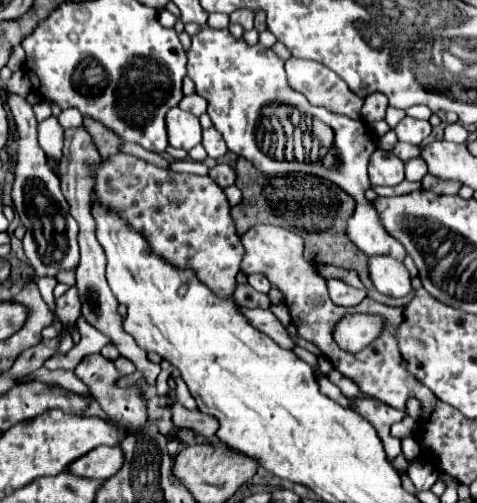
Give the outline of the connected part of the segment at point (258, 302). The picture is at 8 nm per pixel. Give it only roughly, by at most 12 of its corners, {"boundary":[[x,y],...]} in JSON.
{"boundary":[[237,284],[233,298],[239,306],[269,308],[267,294],[249,284]]}

